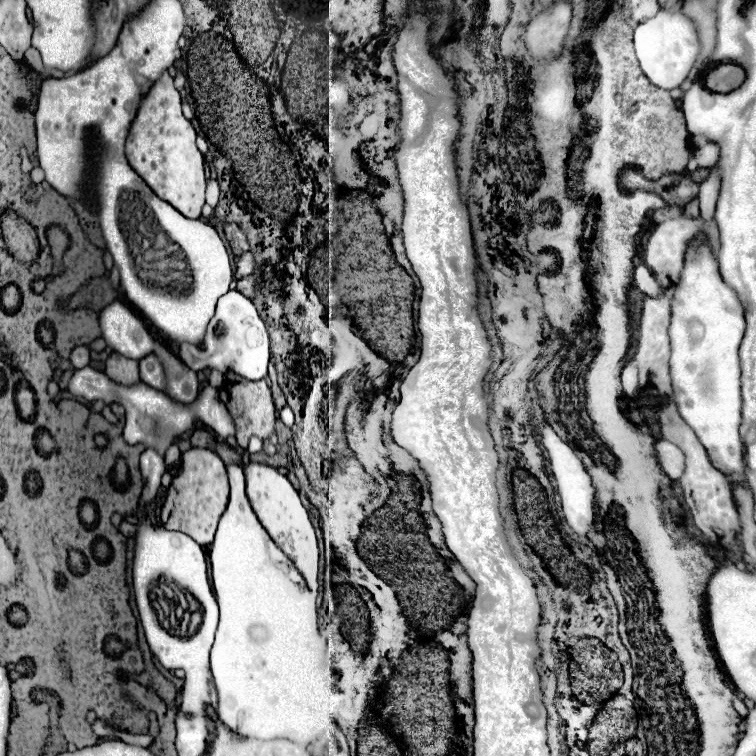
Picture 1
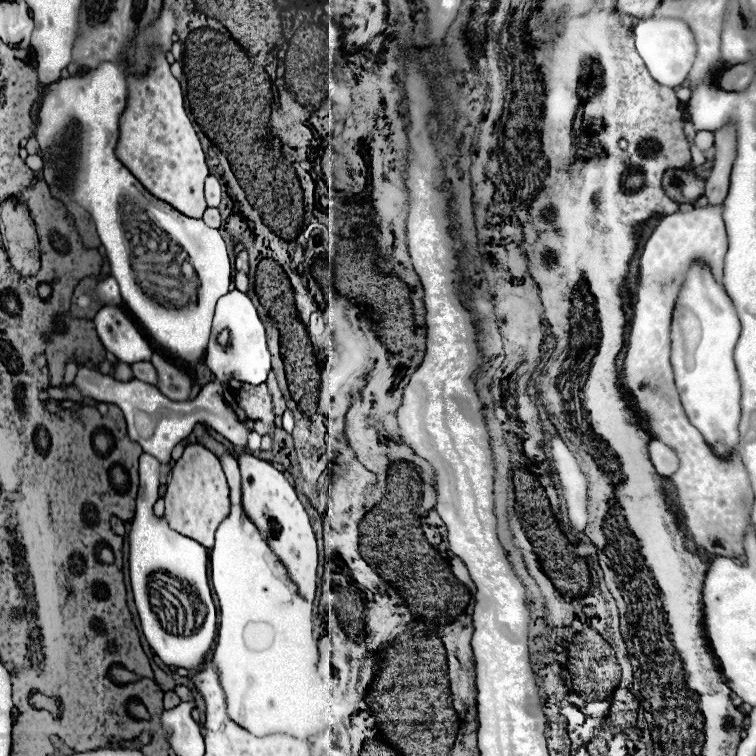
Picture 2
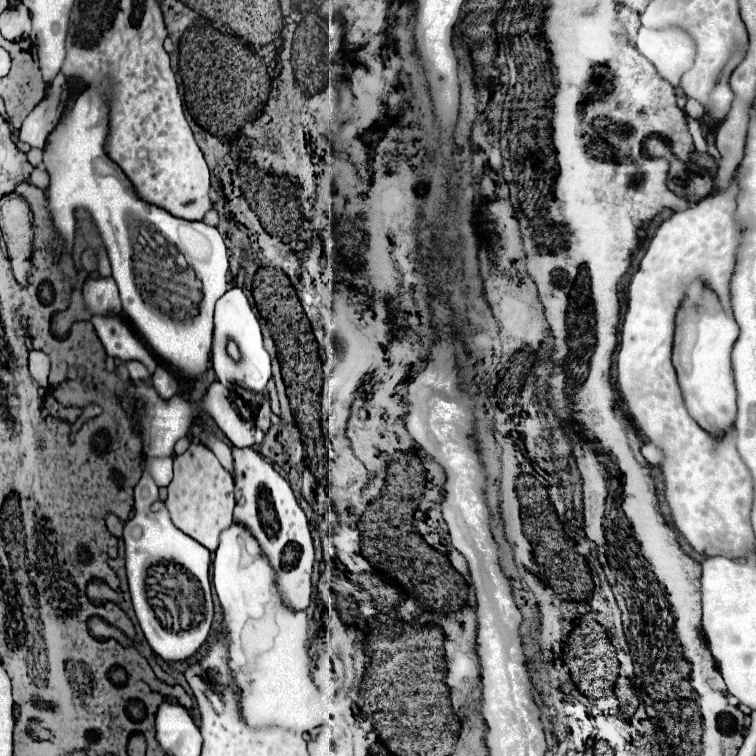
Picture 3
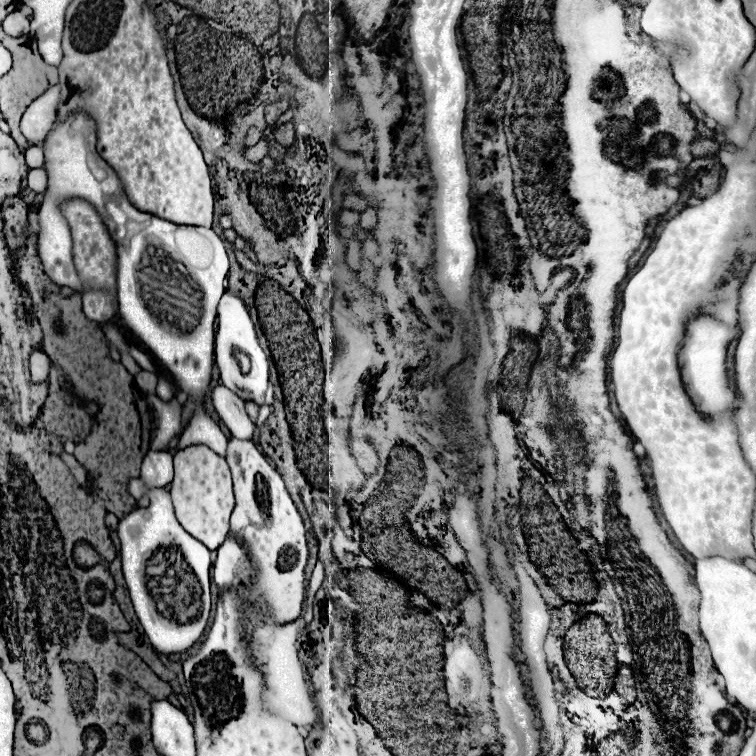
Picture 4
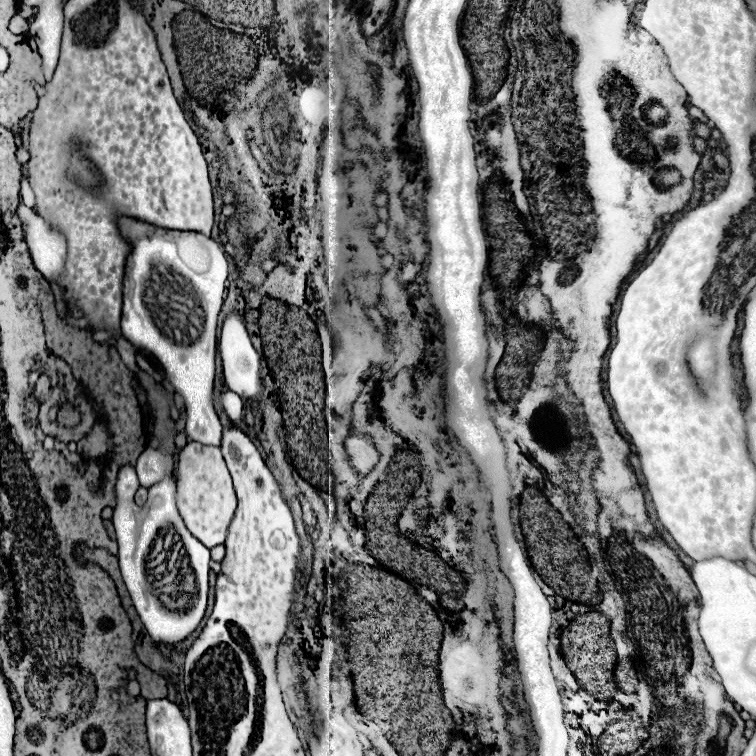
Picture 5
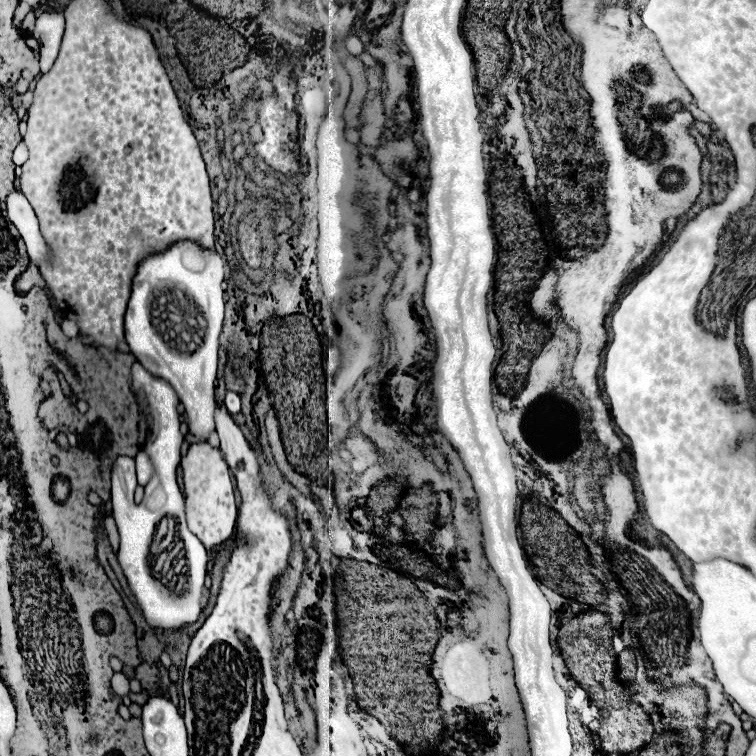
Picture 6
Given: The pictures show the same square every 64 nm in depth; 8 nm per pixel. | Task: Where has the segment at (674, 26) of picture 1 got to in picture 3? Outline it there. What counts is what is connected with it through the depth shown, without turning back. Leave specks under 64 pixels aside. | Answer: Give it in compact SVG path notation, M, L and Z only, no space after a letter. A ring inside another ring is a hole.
M640 26L636 46L654 64L660 78L674 86L678 86L680 76L692 66L696 54L692 38L678 26L660 30Z

